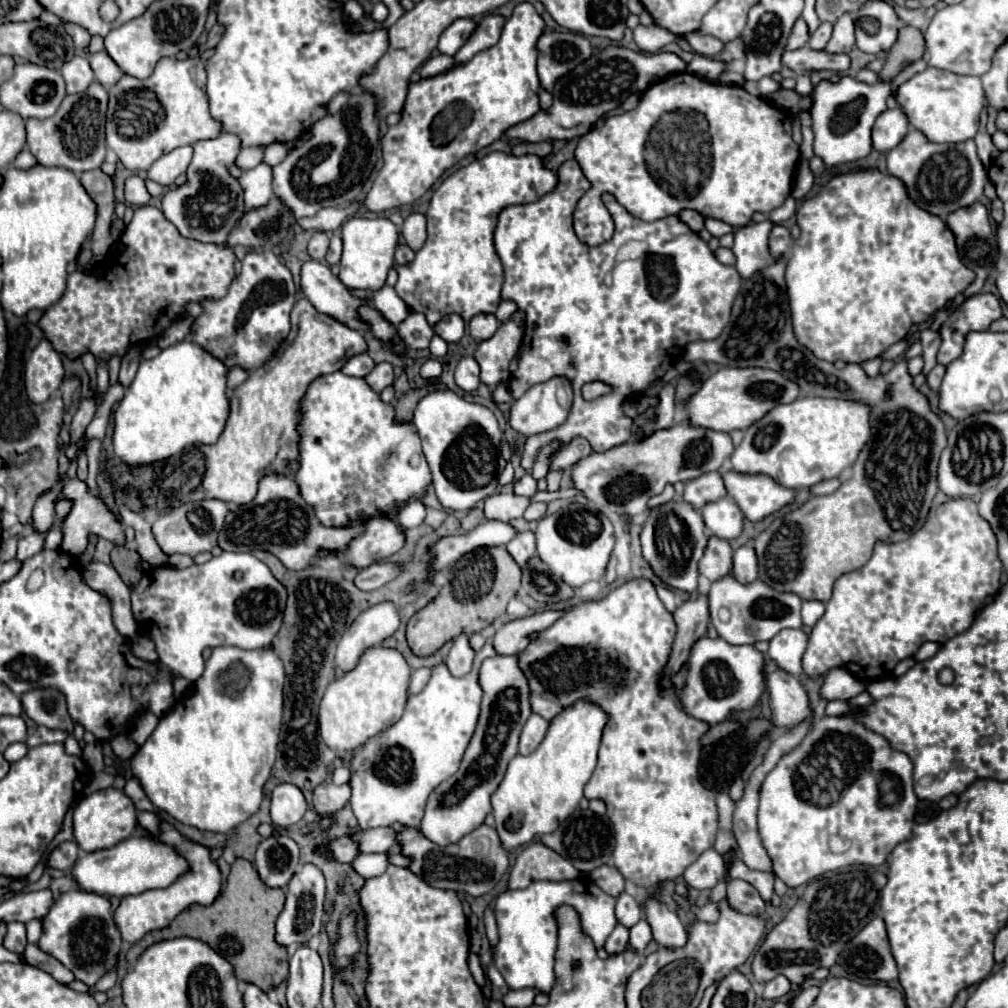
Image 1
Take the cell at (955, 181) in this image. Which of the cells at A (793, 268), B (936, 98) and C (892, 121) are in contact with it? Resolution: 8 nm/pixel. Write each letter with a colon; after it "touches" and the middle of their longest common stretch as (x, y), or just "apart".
A: touches (911, 198)
B: touches (939, 142)
C: touches (900, 141)

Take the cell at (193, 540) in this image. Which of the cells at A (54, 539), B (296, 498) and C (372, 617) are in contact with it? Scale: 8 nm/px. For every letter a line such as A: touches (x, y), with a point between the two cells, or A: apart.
A: apart
B: touches (222, 527)
C: apart

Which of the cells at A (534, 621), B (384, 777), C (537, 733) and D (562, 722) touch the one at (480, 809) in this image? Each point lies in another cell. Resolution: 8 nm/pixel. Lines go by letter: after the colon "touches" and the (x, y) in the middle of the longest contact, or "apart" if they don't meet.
A: touches (505, 655)
B: touches (469, 740)
C: touches (521, 732)
D: touches (499, 782)

